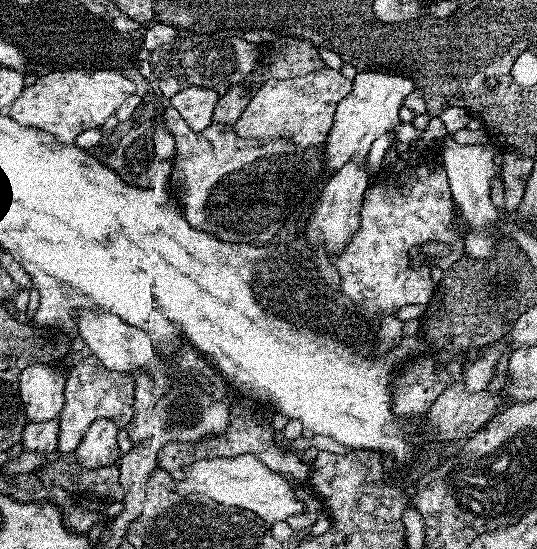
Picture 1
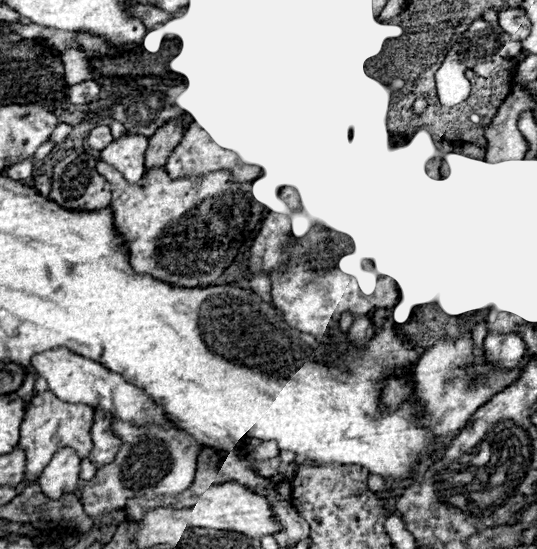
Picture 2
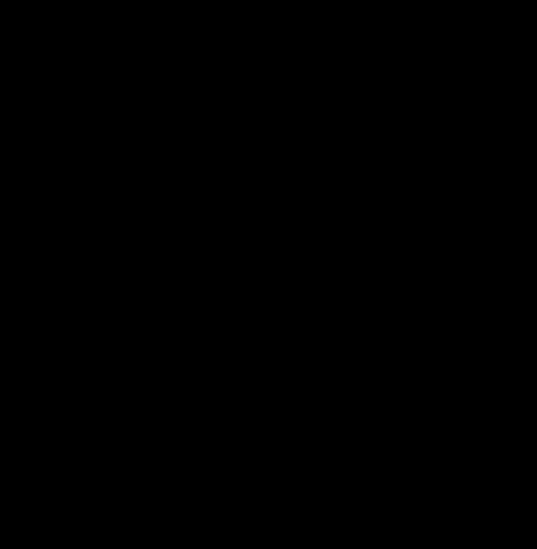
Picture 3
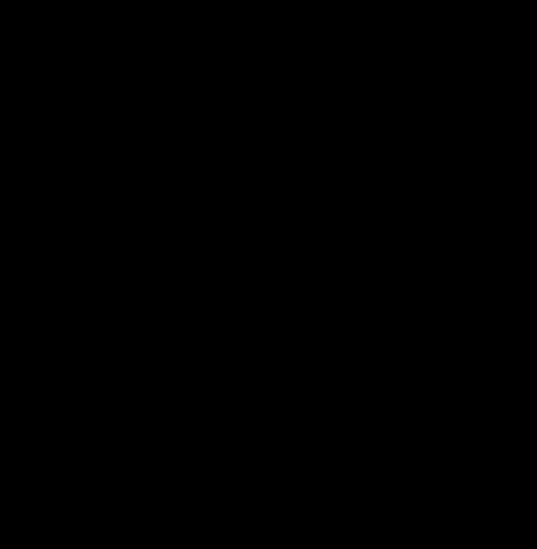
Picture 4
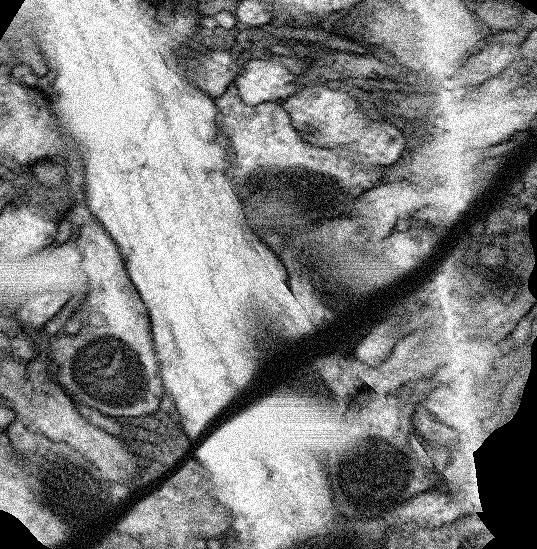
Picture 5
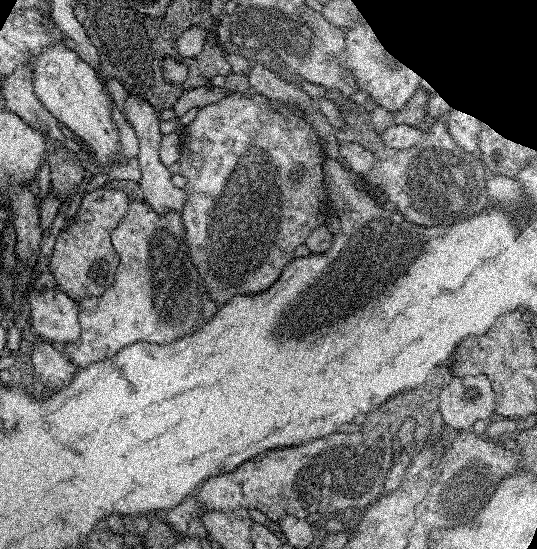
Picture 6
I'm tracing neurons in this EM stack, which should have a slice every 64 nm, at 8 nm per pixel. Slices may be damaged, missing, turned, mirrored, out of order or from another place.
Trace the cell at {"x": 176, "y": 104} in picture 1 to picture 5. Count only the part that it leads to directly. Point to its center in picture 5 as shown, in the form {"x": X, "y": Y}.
{"x": 267, "y": 81}

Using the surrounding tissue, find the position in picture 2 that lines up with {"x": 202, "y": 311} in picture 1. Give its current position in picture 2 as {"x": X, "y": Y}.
{"x": 153, "y": 362}

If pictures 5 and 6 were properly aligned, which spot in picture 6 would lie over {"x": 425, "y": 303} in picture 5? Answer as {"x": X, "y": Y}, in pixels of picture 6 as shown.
{"x": 300, "y": 119}

